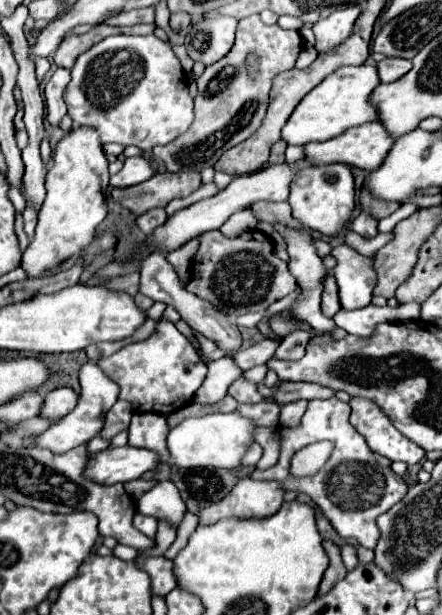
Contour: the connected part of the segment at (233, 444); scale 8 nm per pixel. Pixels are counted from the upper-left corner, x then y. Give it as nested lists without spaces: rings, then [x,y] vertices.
[[[239,411],[193,417],[193,419],[185,419],[183,423],[179,423],[177,427],[173,427],[169,431],[167,449],[169,449],[175,465],[179,465],[179,467],[186,469],[200,467],[234,469],[241,465],[245,451],[255,441],[253,439],[255,427],[257,425],[251,419],[239,415]]]

